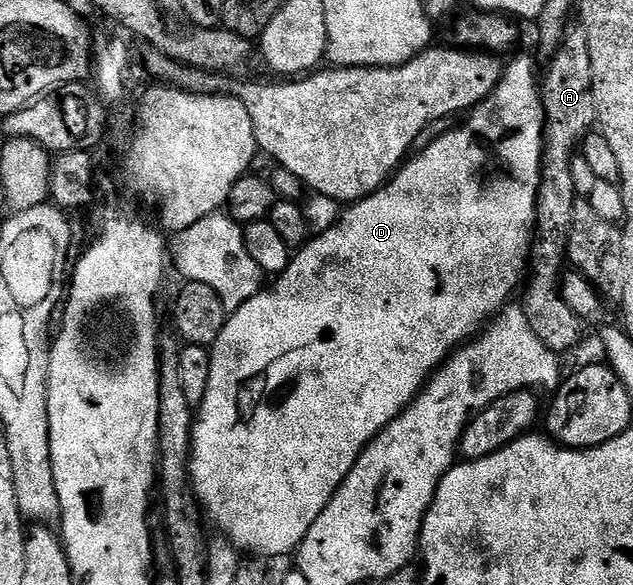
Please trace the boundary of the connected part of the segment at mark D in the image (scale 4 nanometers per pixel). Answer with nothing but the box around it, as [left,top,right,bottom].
[190,55,546,557]

